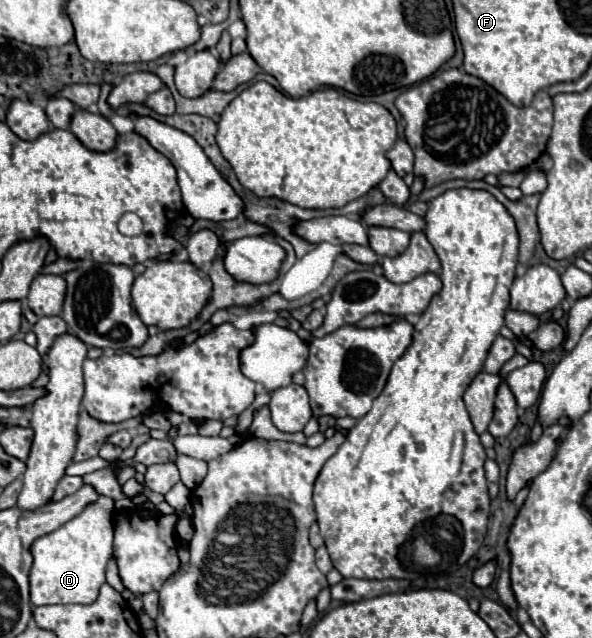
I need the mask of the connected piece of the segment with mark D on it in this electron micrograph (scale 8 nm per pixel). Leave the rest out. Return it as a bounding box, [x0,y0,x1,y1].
[30,497,114,605]

